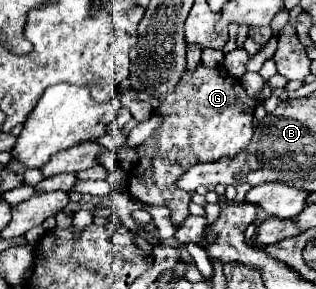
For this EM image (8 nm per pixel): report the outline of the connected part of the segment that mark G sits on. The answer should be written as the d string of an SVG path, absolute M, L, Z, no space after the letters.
M198 66L194 74L184 74L172 94L158 100L162 126L138 146L138 164L128 174L128 192L144 202L168 206L172 224L178 228L188 216L186 192L176 186L190 166L198 162L216 162L220 158L238 156L252 140L256 100L246 94L242 84L228 76L222 68Z

